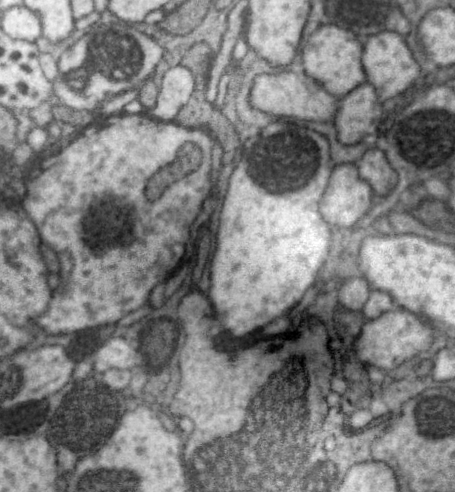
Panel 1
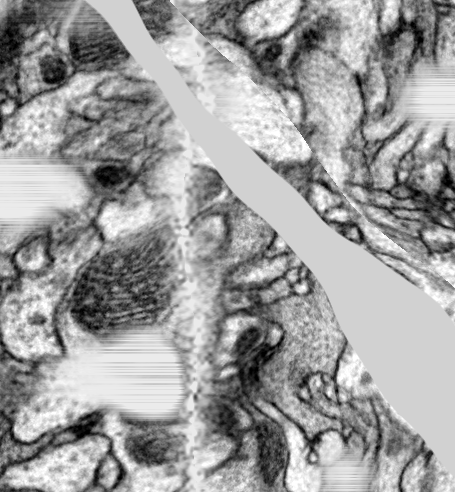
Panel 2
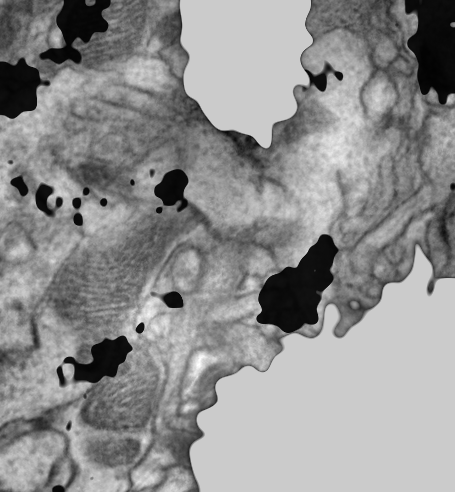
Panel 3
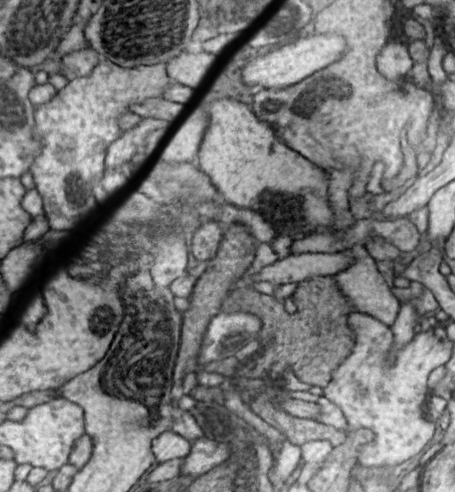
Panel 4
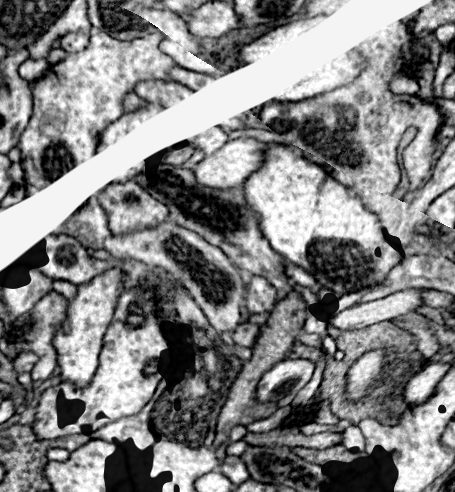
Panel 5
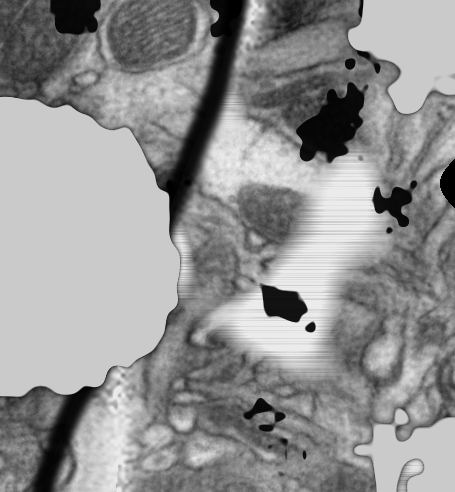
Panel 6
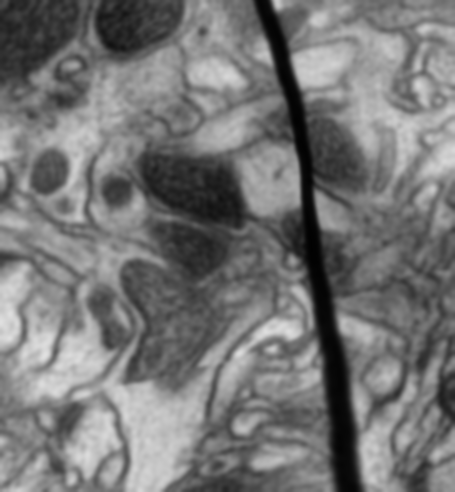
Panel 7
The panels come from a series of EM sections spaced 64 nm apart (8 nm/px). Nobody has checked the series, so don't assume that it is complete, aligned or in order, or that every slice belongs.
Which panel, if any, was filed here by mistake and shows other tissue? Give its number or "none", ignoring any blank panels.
1

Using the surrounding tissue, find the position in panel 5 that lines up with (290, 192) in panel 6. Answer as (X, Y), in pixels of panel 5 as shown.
(357, 245)

